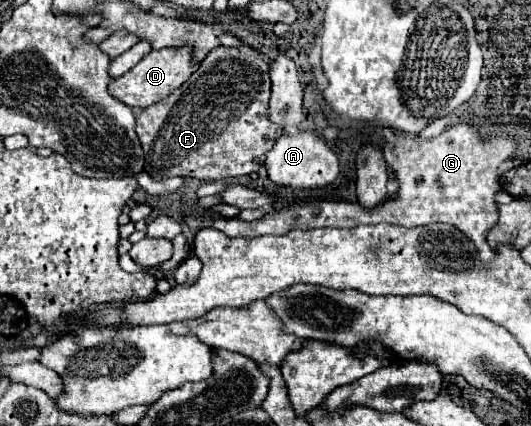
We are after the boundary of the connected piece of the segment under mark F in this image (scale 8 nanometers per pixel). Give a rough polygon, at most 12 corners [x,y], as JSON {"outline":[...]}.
{"outline":[[219,45],[139,113],[153,179],[259,171],[269,63]]}

